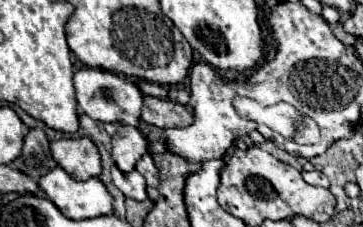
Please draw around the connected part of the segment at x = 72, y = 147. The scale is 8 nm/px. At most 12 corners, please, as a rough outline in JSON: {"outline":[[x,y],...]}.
{"outline":[[89,138],[53,140],[51,154],[73,180],[101,174]]}

